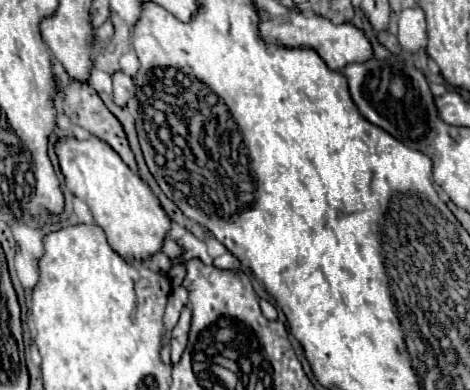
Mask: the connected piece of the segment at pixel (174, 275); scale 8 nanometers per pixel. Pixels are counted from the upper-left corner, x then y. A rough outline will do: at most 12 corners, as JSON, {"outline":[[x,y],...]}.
{"outline":[[186,261],[172,266],[168,275],[173,287],[186,275]]}

